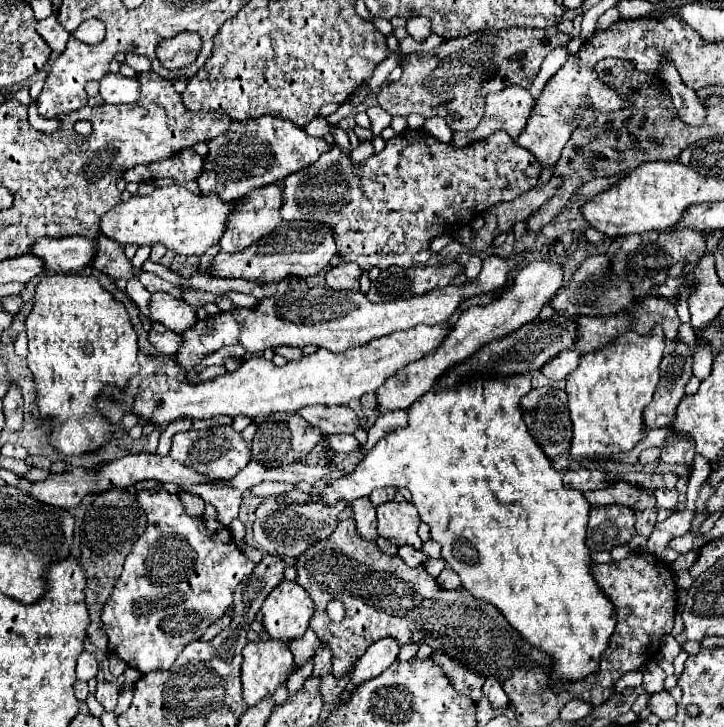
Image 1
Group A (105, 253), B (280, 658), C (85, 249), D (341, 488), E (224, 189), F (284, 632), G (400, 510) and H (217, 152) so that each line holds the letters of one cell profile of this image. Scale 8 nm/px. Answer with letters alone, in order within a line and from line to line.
A
B
C
D
E H
F
G

